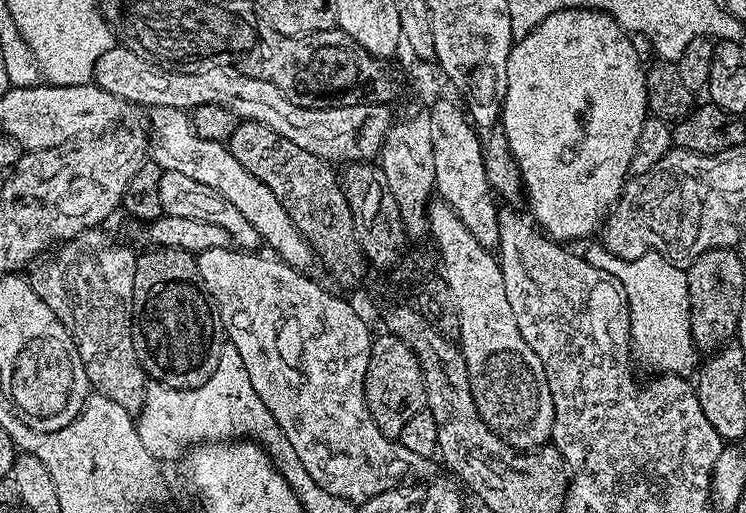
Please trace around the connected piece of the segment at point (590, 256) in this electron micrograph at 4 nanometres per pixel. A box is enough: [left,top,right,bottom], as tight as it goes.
[586,243,698,374]

